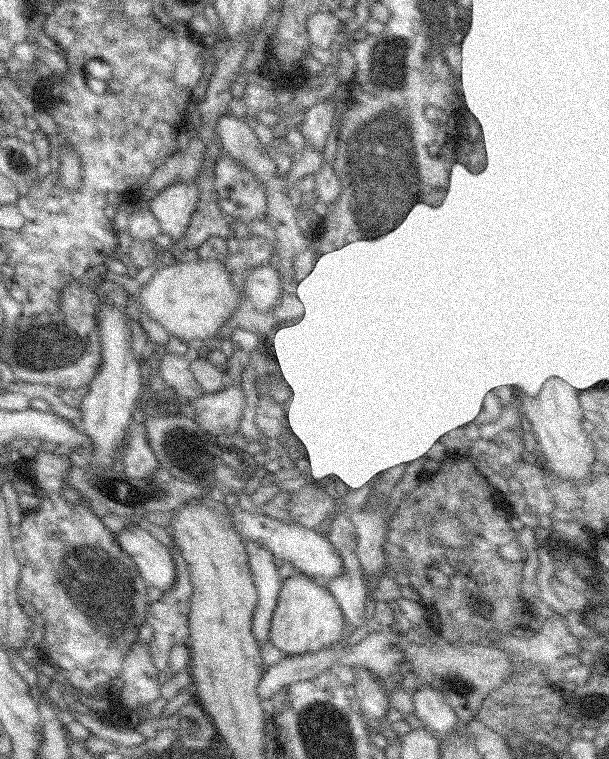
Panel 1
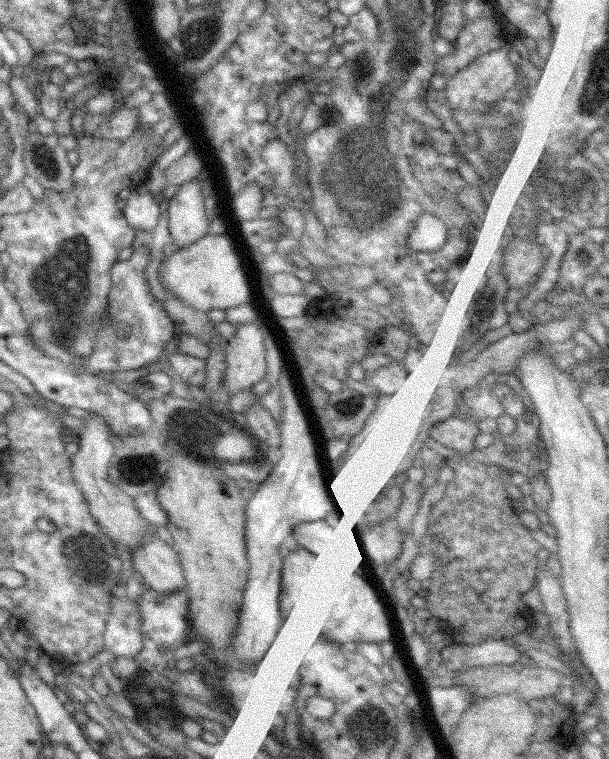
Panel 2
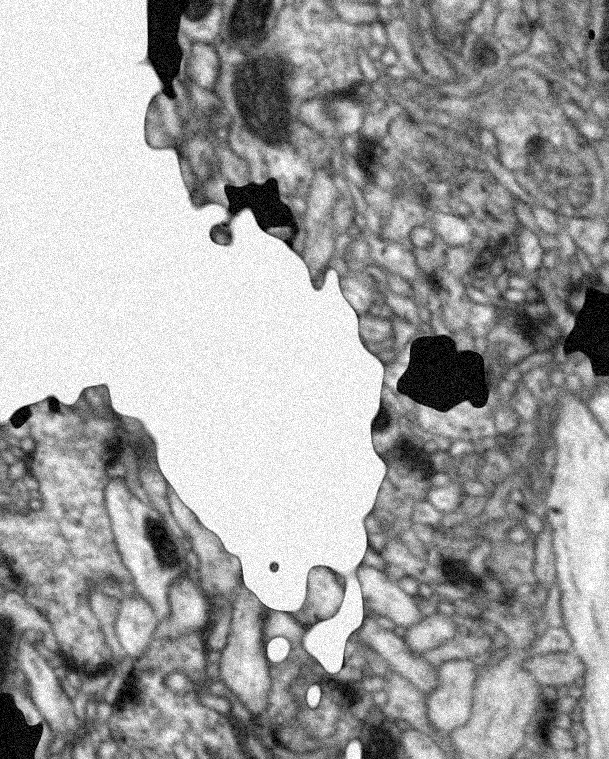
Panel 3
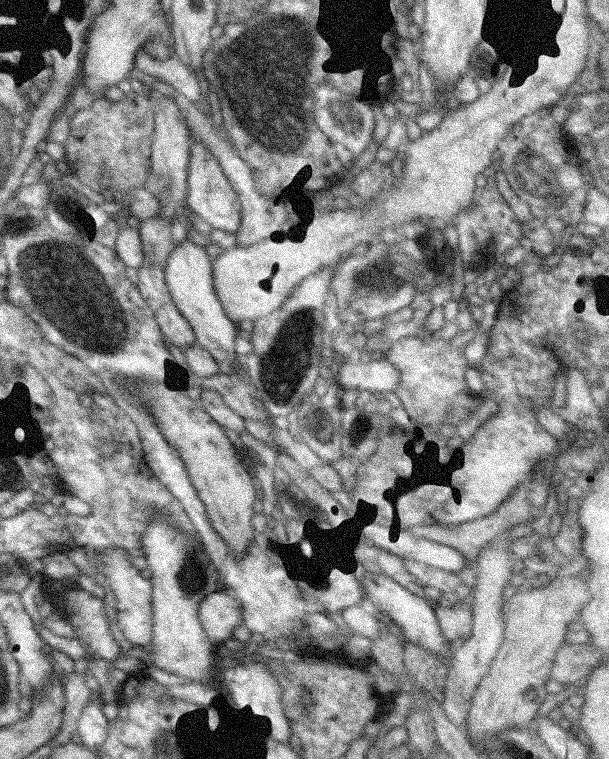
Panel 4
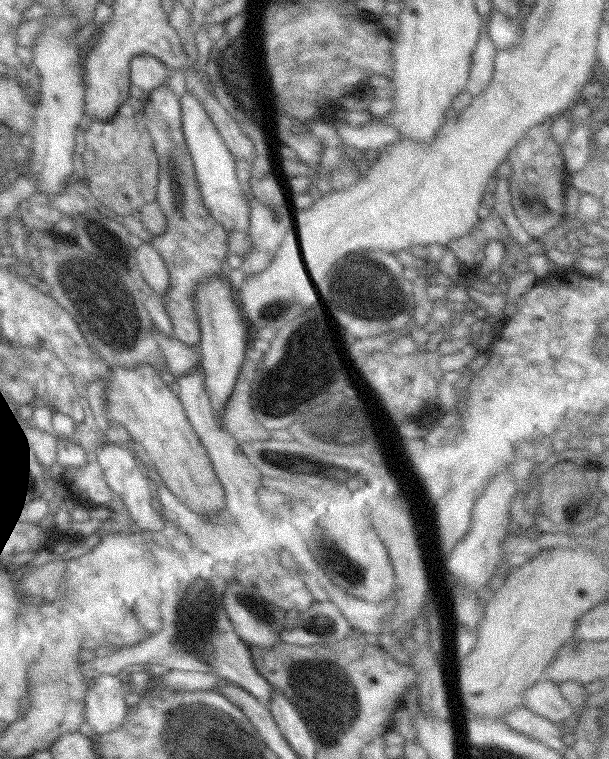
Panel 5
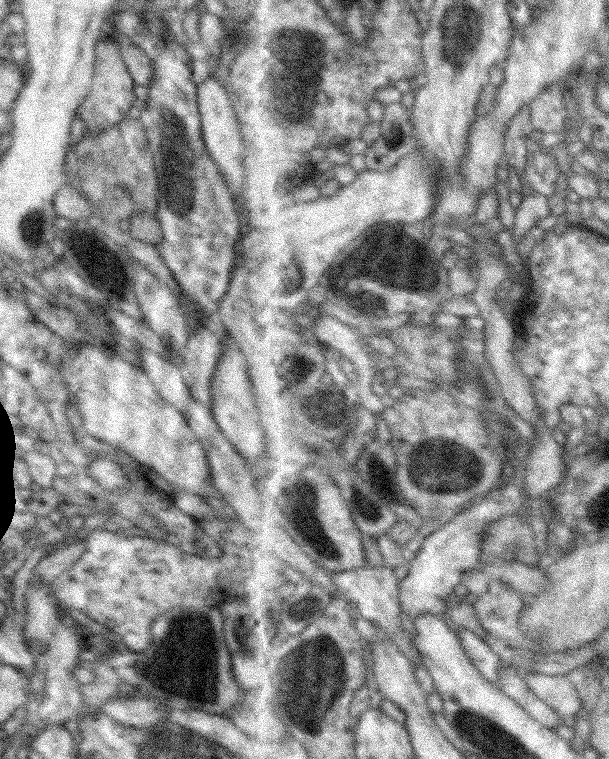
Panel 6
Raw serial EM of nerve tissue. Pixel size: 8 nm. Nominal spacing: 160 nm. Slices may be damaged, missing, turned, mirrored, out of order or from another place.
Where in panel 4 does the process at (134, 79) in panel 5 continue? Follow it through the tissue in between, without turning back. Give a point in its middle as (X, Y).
(170, 70)

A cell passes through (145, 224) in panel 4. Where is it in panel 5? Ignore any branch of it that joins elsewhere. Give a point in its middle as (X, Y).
(194, 241)

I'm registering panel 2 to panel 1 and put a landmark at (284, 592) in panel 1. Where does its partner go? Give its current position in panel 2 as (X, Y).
(286, 578)

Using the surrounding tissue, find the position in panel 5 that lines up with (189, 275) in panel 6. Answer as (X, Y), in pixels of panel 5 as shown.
(193, 273)

